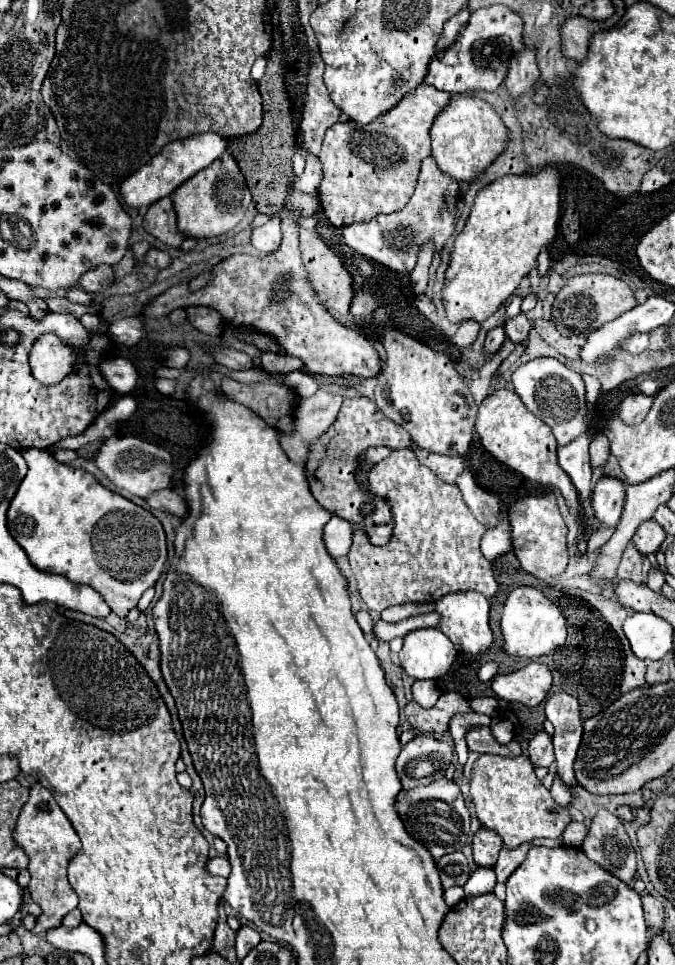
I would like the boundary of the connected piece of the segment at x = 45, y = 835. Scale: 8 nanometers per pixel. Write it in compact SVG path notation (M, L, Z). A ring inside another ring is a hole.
M40 783L30 787L30 799L20 811L18 825L16 825L16 843L30 857L28 871L32 879L28 887L30 887L34 901L42 907L42 917L36 921L36 927L32 929L32 933L36 935L46 933L54 927L60 927L62 917L70 913L72 909L76 909L78 905L78 897L66 879L66 867L68 867L68 859L76 855L80 849L80 837L76 835L70 819L54 801L52 793Z

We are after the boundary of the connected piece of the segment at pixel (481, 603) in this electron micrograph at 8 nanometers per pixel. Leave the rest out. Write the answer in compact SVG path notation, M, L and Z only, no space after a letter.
M462 591L462 593L450 593L436 601L436 611L442 615L440 629L444 635L450 637L454 647L464 653L484 653L492 643L492 631L488 625L488 613L490 613L490 601L478 593L478 591Z

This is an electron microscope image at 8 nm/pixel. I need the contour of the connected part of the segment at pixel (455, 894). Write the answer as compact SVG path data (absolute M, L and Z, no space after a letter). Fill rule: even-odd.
M450 887L450 889L444 891L444 903L446 903L448 907L454 907L462 897L464 897L462 887Z

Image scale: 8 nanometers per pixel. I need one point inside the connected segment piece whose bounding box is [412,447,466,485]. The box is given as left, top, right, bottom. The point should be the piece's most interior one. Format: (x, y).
(447, 468)

